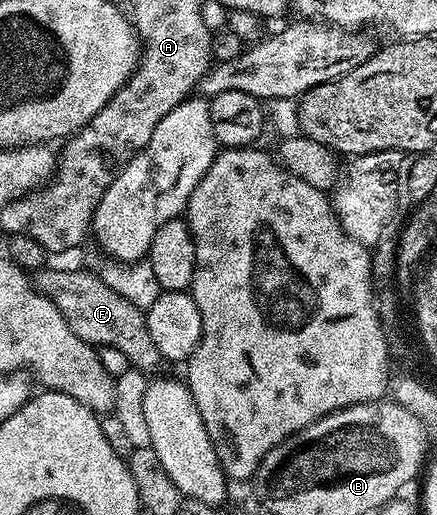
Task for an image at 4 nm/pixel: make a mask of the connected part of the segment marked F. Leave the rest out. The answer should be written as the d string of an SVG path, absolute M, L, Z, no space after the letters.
M44 266L34 273L33 283L41 295L47 296L65 318L69 330L85 343L104 348L113 346L129 358L132 369L155 372L164 363L163 355L149 335L144 309L133 306L117 290L103 281L102 275L82 272L79 268L51 268Z

